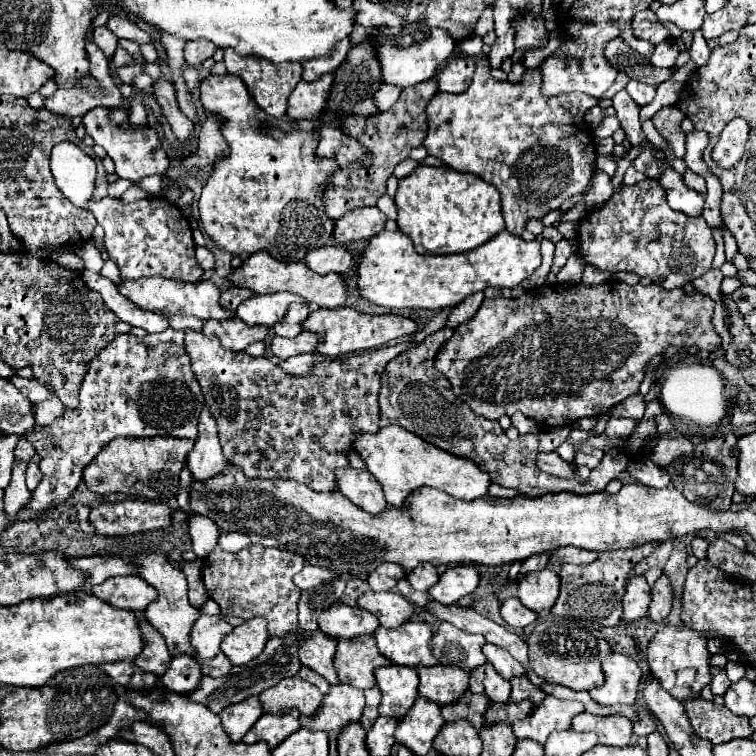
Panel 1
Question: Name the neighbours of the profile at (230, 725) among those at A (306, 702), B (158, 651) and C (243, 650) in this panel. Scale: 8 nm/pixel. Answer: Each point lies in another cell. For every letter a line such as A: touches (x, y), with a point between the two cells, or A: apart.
A: touches (261, 704)
B: apart
C: apart

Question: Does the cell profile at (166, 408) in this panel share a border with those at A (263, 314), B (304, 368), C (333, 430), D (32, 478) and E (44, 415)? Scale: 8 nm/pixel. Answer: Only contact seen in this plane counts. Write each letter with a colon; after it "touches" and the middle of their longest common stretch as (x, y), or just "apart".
A: apart
B: apart
C: touches (191, 368)
D: touches (42, 477)
E: touches (53, 421)

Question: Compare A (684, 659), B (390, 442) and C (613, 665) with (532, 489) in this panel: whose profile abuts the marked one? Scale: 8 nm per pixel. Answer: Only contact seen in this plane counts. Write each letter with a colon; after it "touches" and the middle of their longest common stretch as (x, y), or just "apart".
A: apart
B: touches (441, 448)
C: apart

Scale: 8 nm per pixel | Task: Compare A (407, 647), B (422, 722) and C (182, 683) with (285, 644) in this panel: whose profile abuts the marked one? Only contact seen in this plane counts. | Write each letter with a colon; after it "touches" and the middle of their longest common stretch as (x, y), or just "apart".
A: apart
B: apart
C: touches (198, 688)

